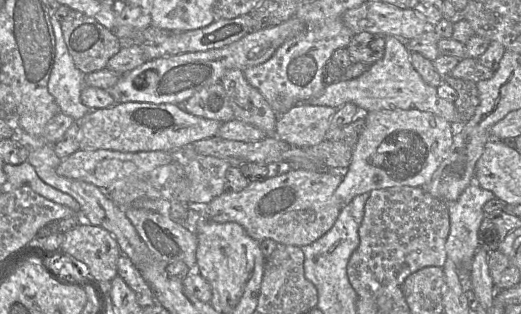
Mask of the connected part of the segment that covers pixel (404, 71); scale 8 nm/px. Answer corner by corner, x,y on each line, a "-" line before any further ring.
386,36
384,39
384,56
371,65
365,73
354,79
341,78
336,83
326,85
319,96
301,104
330,106
338,109
346,103
353,103
361,113
390,109
416,109
432,113
456,127
460,126
454,103
439,97
437,89
423,81
410,61
410,52
406,43
394,36

